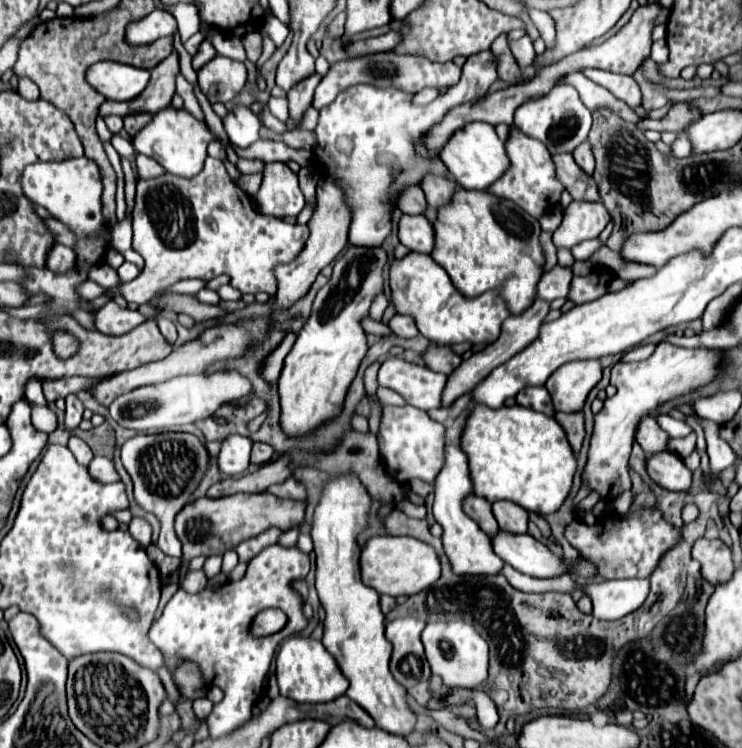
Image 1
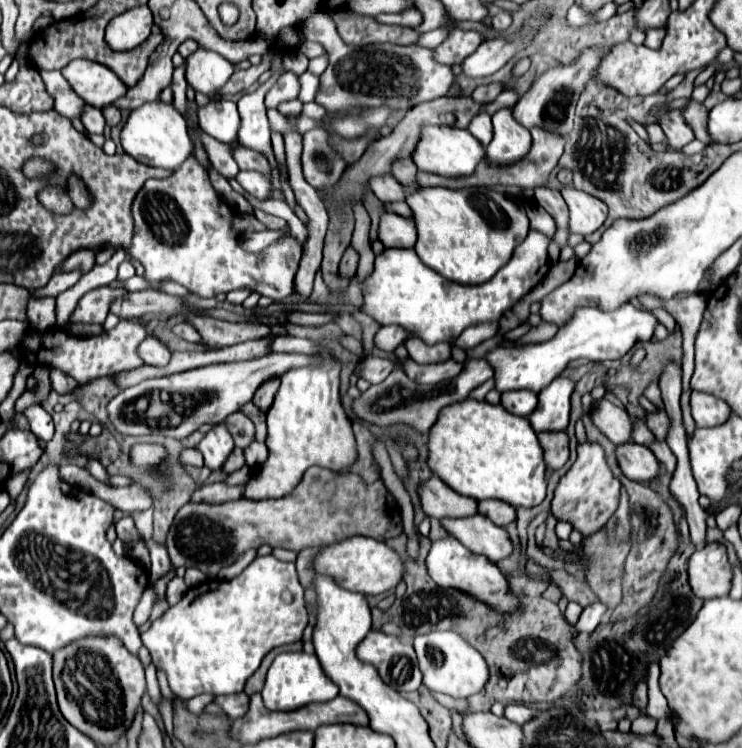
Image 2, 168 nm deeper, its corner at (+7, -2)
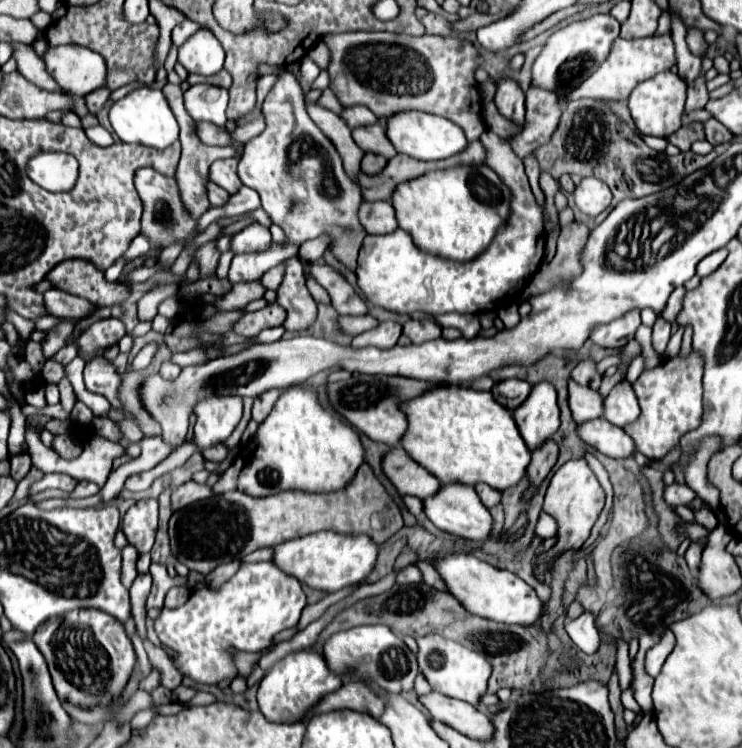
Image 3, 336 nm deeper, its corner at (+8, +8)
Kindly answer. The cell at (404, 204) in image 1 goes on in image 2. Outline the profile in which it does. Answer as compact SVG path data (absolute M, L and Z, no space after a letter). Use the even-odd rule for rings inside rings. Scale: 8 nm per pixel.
M383 176L383 178L373 178L371 180L371 190L373 194L383 202L383 204L393 204L393 202L405 202L407 190L401 182L395 182L393 176Z

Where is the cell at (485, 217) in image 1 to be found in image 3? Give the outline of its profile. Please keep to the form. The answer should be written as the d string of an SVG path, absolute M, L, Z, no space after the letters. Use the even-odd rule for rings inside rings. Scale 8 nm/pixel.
M486 164L458 166L432 170L418 176L418 180L398 184L392 192L392 206L398 216L398 226L412 234L418 248L464 262L482 254L496 230L506 224L510 214L510 190Z

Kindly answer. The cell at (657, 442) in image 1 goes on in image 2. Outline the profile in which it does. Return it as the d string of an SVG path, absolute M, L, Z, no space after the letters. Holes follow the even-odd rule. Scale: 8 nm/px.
M607 398L597 402L597 408L591 412L591 420L613 444L627 444L633 440L631 416L625 408L615 406Z

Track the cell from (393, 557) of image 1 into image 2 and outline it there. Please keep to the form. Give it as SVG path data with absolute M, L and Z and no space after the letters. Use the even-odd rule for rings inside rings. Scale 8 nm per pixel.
M353 536L343 542L325 546L323 552L315 558L315 570L333 576L343 588L351 592L363 592L369 596L393 590L405 576L405 562L385 542L367 536Z

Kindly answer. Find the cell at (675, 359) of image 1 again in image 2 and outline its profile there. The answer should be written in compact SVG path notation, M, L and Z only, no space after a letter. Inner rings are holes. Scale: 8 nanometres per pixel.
M585 442L579 444L577 448L577 460L569 468L569 472L561 478L555 498L551 502L551 512L557 520L567 520L577 528L583 536L595 534L599 528L607 524L607 520L613 516L613 512L619 506L619 492L621 492L621 482L613 476L605 450L597 442Z

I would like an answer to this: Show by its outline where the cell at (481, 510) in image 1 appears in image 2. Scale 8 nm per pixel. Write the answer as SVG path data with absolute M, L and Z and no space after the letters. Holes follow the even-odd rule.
M433 476L421 484L421 504L427 516L433 518L467 518L477 514L477 500L453 492L441 478Z

